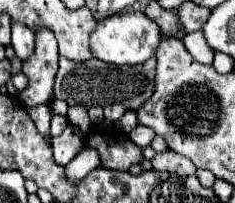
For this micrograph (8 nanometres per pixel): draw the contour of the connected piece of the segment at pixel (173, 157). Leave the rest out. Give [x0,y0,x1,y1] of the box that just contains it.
[151,149,197,177]

